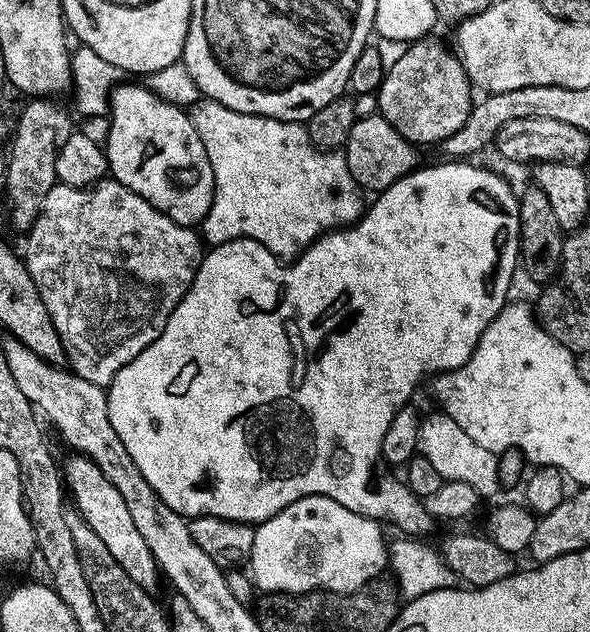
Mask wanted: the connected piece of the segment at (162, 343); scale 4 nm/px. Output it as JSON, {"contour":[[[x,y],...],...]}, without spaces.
{"contour":[[[448,159],[444,162],[446,162],[445,165],[428,165],[425,169],[422,169],[423,167],[416,167],[412,172],[397,179],[389,189],[381,192],[375,198],[377,201],[372,206],[369,204],[363,210],[363,214],[359,220],[356,220],[345,228],[334,228],[329,232],[325,232],[323,236],[319,236],[312,242],[310,247],[305,248],[302,255],[295,258],[294,263],[278,263],[277,258],[272,256],[272,252],[262,247],[262,243],[247,239],[227,241],[207,250],[206,256],[200,260],[200,266],[196,272],[196,277],[192,280],[192,285],[186,291],[184,298],[178,303],[178,307],[174,307],[174,311],[170,315],[166,327],[162,327],[162,335],[158,335],[158,339],[154,339],[154,343],[150,343],[150,347],[146,347],[146,351],[142,351],[142,355],[130,359],[130,363],[126,363],[126,367],[122,367],[122,371],[118,371],[118,375],[114,375],[112,384],[107,386],[106,389],[110,424],[114,427],[114,431],[118,433],[119,438],[122,439],[123,446],[129,451],[131,458],[134,459],[134,463],[138,465],[138,470],[142,473],[143,478],[157,492],[158,498],[162,499],[162,503],[166,503],[166,506],[180,513],[185,519],[217,517],[218,519],[241,521],[242,523],[256,527],[261,522],[270,519],[274,515],[278,515],[283,508],[289,507],[296,500],[300,500],[306,496],[326,496],[334,499],[336,503],[342,504],[343,507],[349,508],[350,511],[357,512],[358,515],[372,518],[374,497],[368,491],[362,491],[358,487],[358,479],[362,477],[362,461],[358,457],[358,449],[360,449],[360,435],[366,435],[364,433],[364,425],[370,427],[370,429],[388,429],[391,421],[398,414],[398,411],[412,401],[412,392],[419,387],[420,380],[423,377],[428,379],[435,374],[457,369],[458,367],[462,367],[462,363],[466,363],[466,359],[470,359],[470,355],[474,351],[474,347],[478,343],[482,331],[486,331],[486,327],[490,327],[493,319],[503,311],[505,305],[509,304],[510,297],[508,297],[507,293],[511,291],[512,287],[506,281],[511,279],[512,272],[518,269],[518,262],[521,260],[519,229],[520,203],[517,190],[512,190],[496,173],[491,173],[490,170],[483,169],[480,165],[467,165],[470,164],[467,160]]]}

